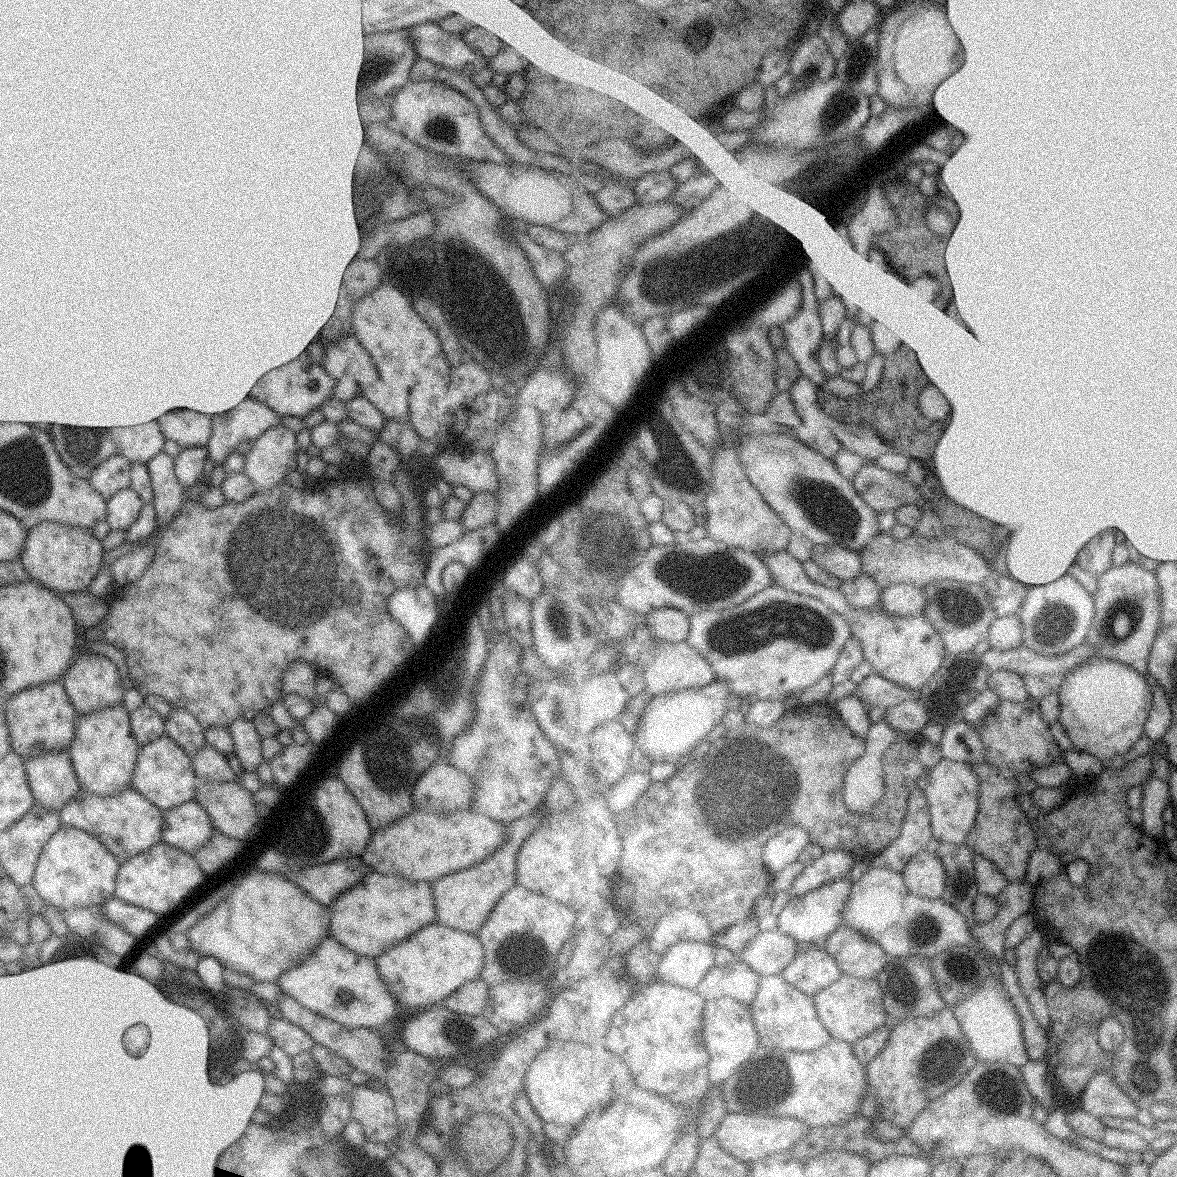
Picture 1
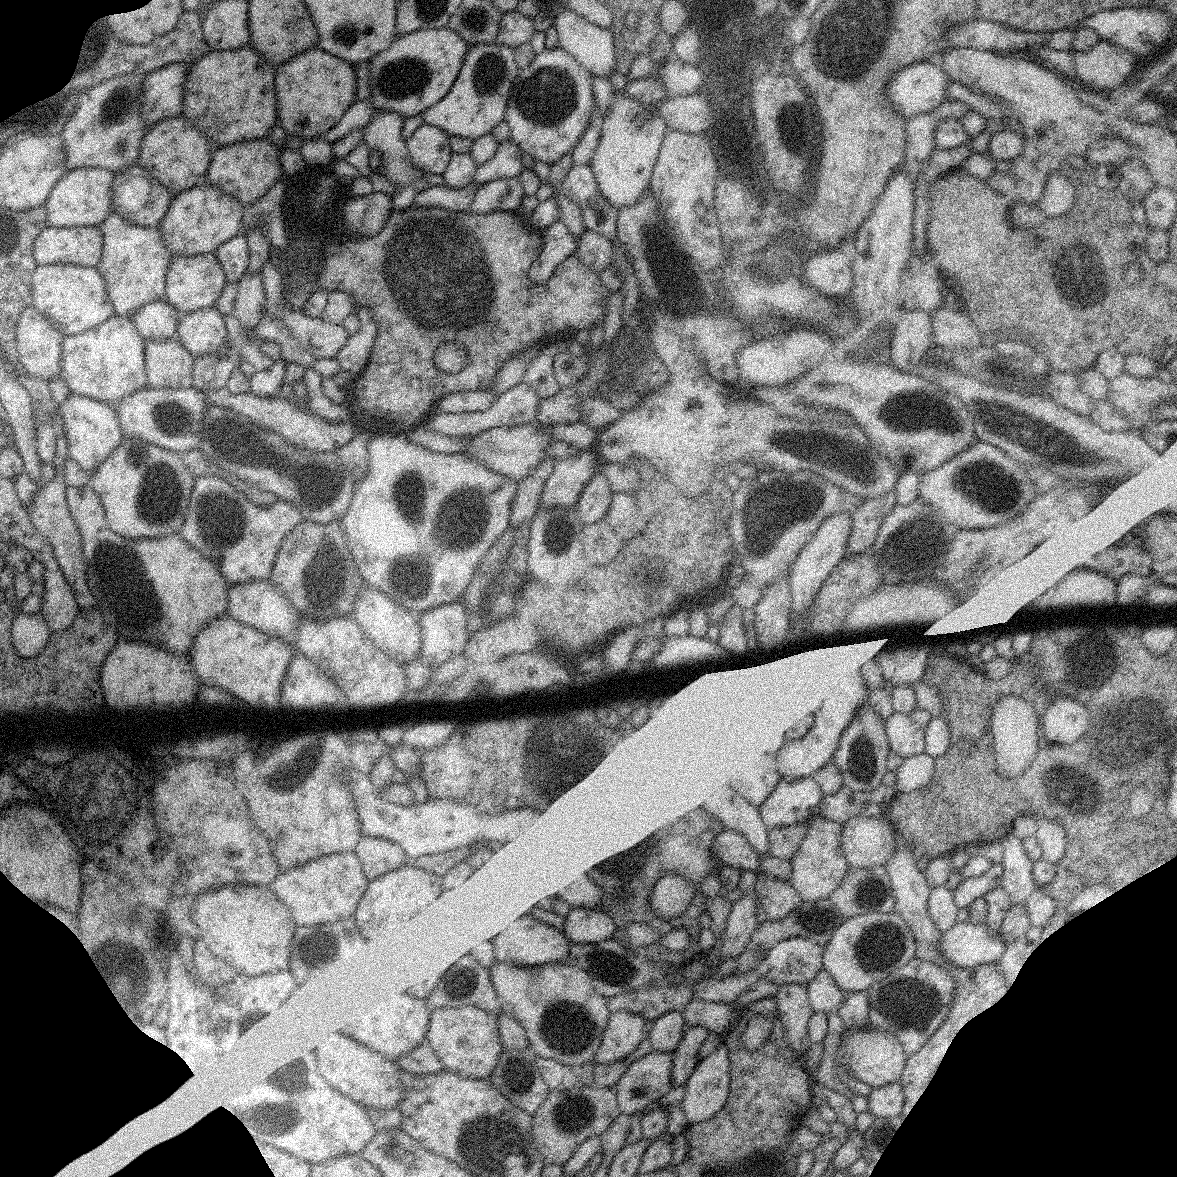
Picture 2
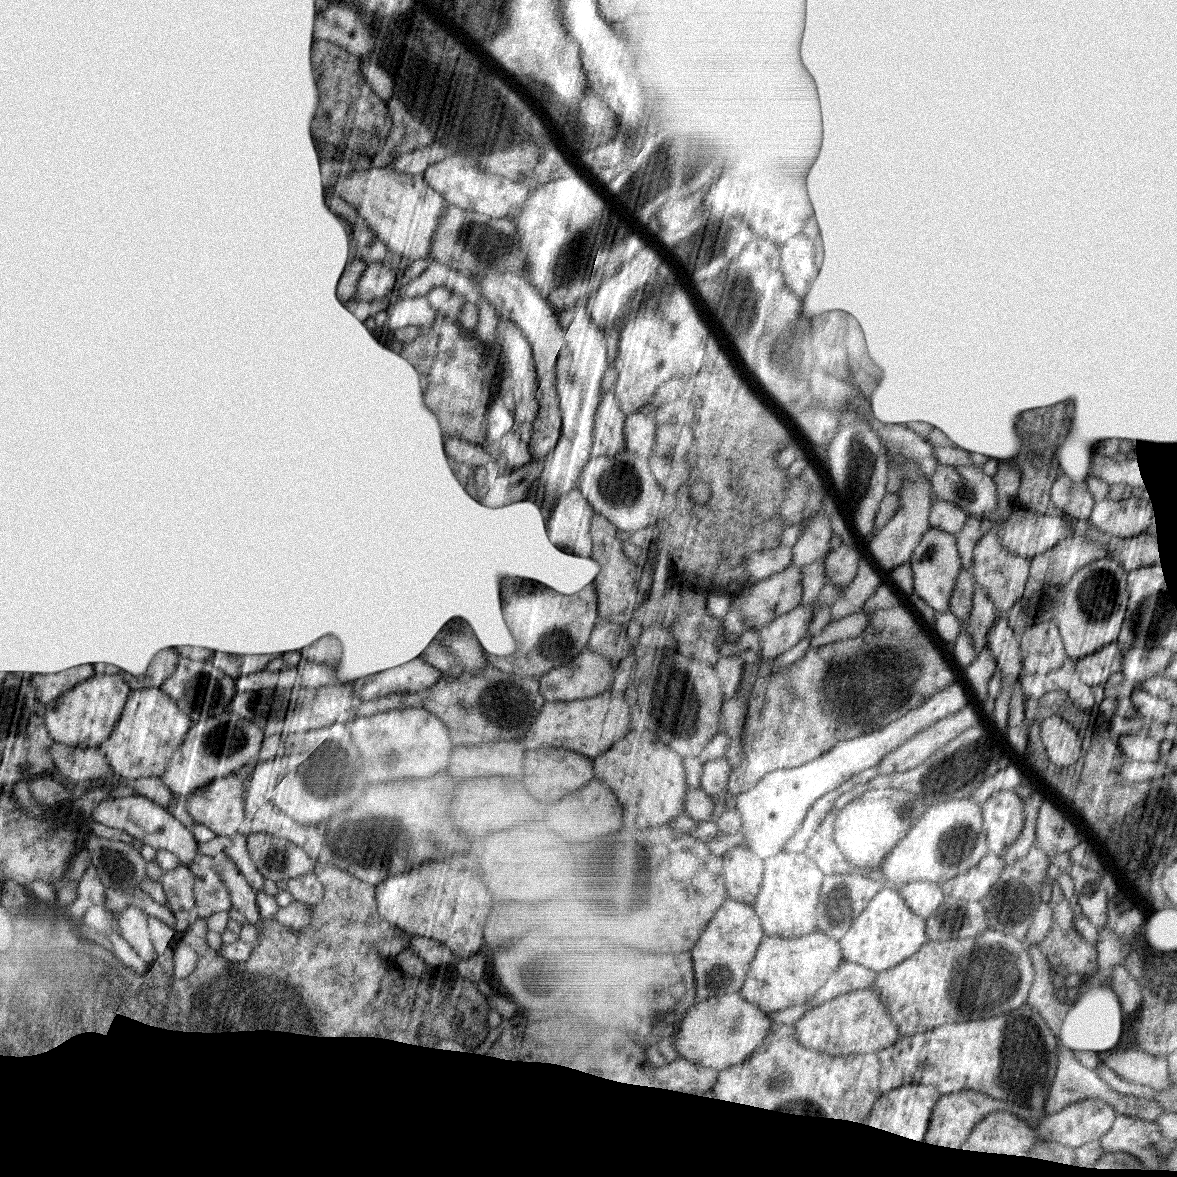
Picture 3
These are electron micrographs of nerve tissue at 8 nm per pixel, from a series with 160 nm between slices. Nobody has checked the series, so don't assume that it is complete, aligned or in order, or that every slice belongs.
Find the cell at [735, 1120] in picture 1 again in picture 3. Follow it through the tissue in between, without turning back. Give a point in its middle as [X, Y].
[856, 1024]

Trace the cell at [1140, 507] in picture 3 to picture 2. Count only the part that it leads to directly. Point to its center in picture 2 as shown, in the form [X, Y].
[943, 912]

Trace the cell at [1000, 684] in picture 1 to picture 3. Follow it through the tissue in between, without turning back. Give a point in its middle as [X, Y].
[1095, 670]

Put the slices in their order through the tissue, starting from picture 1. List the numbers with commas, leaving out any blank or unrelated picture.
1, 2, 3

